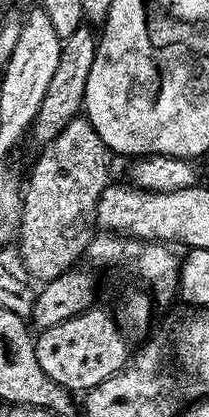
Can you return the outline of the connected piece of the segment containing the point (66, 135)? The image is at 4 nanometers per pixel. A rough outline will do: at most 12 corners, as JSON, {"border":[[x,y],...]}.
{"border":[[84,116],[41,147],[16,247],[31,279],[89,251],[106,145]]}

